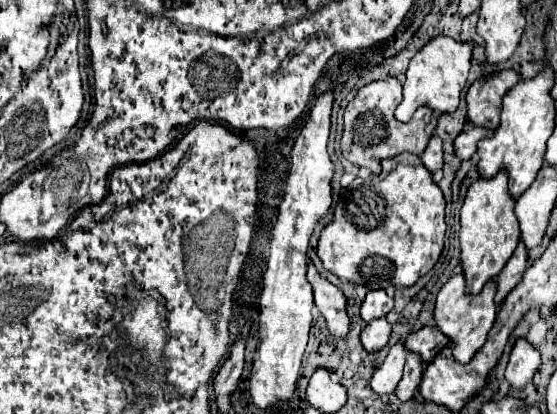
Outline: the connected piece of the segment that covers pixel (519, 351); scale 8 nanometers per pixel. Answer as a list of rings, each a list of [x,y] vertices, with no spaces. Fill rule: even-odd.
[[[520,338],[506,366],[506,382],[514,390],[524,390],[526,384],[532,382],[538,368],[540,368],[540,352],[528,340]]]

